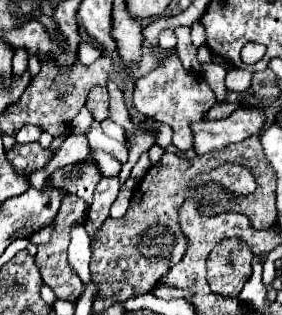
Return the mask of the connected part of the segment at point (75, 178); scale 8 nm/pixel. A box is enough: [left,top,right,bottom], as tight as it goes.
[50,161,102,205]

